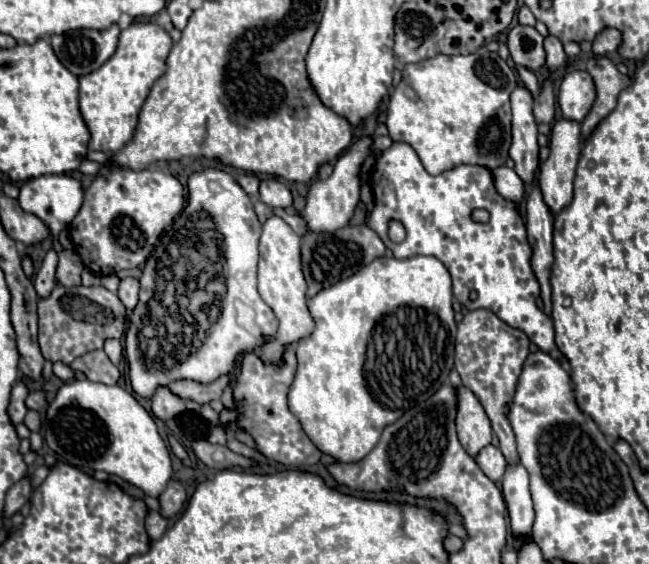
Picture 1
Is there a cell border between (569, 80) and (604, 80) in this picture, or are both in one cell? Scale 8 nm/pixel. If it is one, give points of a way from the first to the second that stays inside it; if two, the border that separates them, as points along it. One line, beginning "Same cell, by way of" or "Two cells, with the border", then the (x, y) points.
Two cells, with the border (581, 123), (590, 112), (590, 109), (592, 109), (592, 105), (597, 97), (594, 80), (587, 71)

